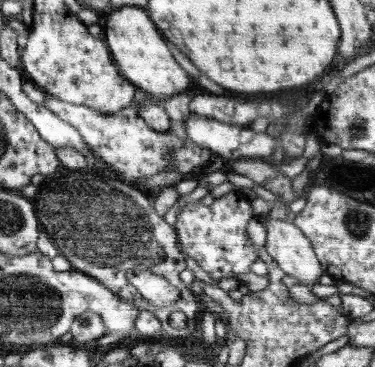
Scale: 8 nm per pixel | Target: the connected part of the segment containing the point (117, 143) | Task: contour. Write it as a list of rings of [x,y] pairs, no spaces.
[[[46,94],[43,105],[61,120],[73,125],[84,139],[86,149],[100,161],[106,162],[110,171],[122,177],[122,181],[126,183],[154,175],[160,170],[178,170],[186,176],[192,171],[198,171],[213,154],[212,151],[202,149],[190,140],[183,144],[183,141],[172,132],[152,129],[131,107],[115,114],[103,114],[88,106],[66,103],[49,94]]]

